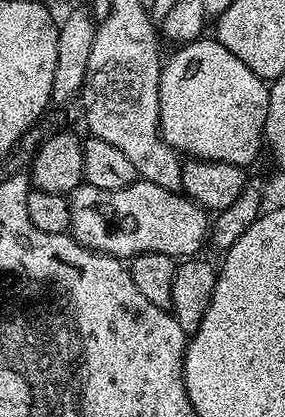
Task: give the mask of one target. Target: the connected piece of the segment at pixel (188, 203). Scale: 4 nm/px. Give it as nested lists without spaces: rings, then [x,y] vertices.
[[[140,179],[126,185],[126,189],[98,189],[81,185],[68,199],[72,225],[70,234],[83,247],[113,255],[121,261],[133,255],[162,253],[177,261],[196,257],[210,239],[210,215],[194,200],[180,191],[162,189],[150,181]]]

